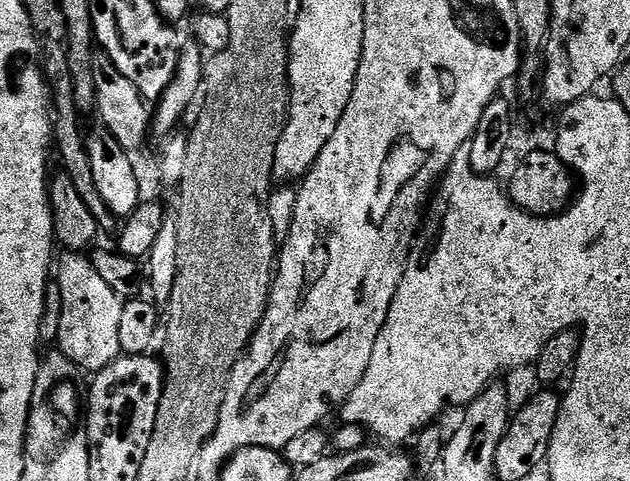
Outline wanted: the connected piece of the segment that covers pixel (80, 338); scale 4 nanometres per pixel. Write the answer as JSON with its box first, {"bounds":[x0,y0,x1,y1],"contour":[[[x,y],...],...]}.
{"bounds":[55,252,123,374],"contour":[[[65,252],[56,265],[55,283],[58,283],[60,317],[58,319],[58,345],[75,368],[96,374],[122,355],[120,347],[120,318],[123,300],[112,287],[97,274],[92,263],[86,263],[81,254]]]}

